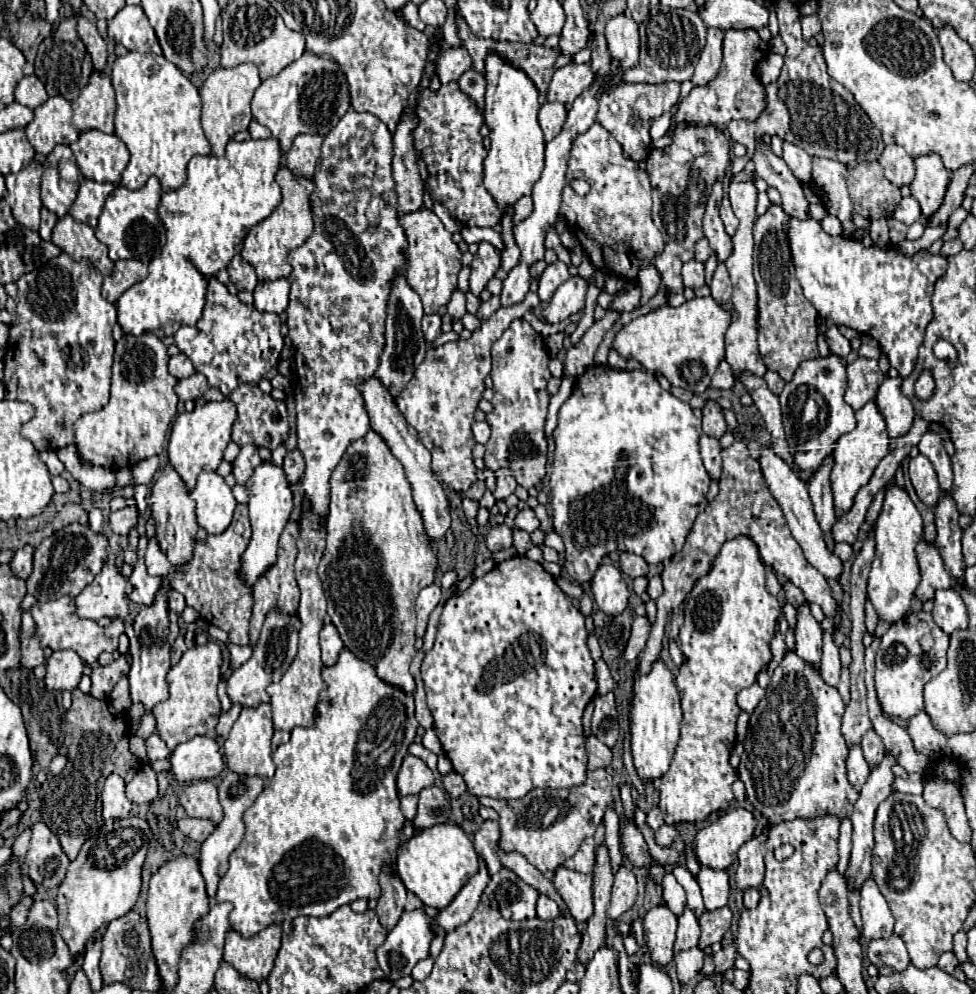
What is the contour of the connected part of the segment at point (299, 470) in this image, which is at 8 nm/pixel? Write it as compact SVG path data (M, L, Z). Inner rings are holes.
M293 449L293 451L287 451L285 455L285 461L283 461L283 469L289 477L289 483L297 483L305 471L305 459L301 455L299 449Z

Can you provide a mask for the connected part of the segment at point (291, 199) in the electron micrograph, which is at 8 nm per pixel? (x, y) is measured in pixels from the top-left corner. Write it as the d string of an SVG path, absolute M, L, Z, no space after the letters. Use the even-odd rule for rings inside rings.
M281 167L277 171L275 181L281 187L283 201L267 219L257 223L247 233L245 243L243 243L243 251L241 251L241 257L255 267L255 273L261 281L289 277L289 273L291 273L291 265L287 261L289 251L295 249L295 247L301 247L309 239L309 235L313 233L313 213L311 213L309 195L313 193L315 183L307 177L291 173L287 167Z

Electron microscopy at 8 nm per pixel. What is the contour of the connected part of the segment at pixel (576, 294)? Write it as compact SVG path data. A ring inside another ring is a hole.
M575 275L569 281L565 281L549 301L549 305L543 311L543 317L547 323L555 325L559 321L569 319L571 315L577 315L585 307L585 295L587 295L587 279Z

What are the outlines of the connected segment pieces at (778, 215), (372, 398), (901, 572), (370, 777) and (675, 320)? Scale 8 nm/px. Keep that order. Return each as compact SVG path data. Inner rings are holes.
M771 203L765 215L759 215L753 227L755 237L755 281L759 293L759 353L769 371L781 375L785 383L793 379L795 369L807 361L817 359L817 335L819 335L819 313L805 299L803 289L795 277L795 265L791 257L787 237L789 215L781 205Z
M369 377L367 381L359 383L357 385L357 391L361 393L363 401L365 401L365 411L369 415L369 421L371 421L371 429L377 431L383 441L389 445L391 453L403 463L405 467L405 473L407 473L407 479L413 487L413 499L415 499L415 505L423 517L423 523L425 523L425 531L429 535L431 541L443 537L447 533L447 529L451 527L451 517L449 517L449 503L447 503L447 495L443 491L443 485L439 483L437 475L433 473L431 469L431 453L425 449L425 445L421 445L419 437L417 437L417 431L405 421L405 417L401 417L393 397L389 395L389 389L385 389L385 385L379 381L379 377Z
M893 485L885 495L883 509L875 523L877 549L875 549L875 559L873 559L869 585L867 585L869 599L879 613L879 619L895 623L909 609L913 593L921 581L917 559L915 559L915 545L919 543L921 535L923 535L923 521L917 507L913 505L913 501L903 489Z
M349 651L341 653L337 665L329 669L323 667L323 681L329 685L325 693L321 693L317 725L311 729L295 727L289 743L273 751L277 771L263 793L245 811L245 839L231 853L229 871L221 877L217 887L215 901L233 905L231 929L243 937L253 937L269 925L299 915L331 915L337 907L353 903L357 897L377 899L381 893L377 873L383 863L393 861L399 849L397 829L401 829L405 817L399 809L395 779L419 727L413 697L385 685L369 663L357 661ZM381 733L387 733L387 737L383 739ZM363 735L375 735L375 741L369 745Z
M695 297L681 307L663 307L655 313L633 319L615 333L611 349L615 349L625 361L633 357L643 367L661 373L673 387L689 389L695 395L703 395L715 375L719 361L725 355L723 339L729 327L731 315L723 311L713 297Z

